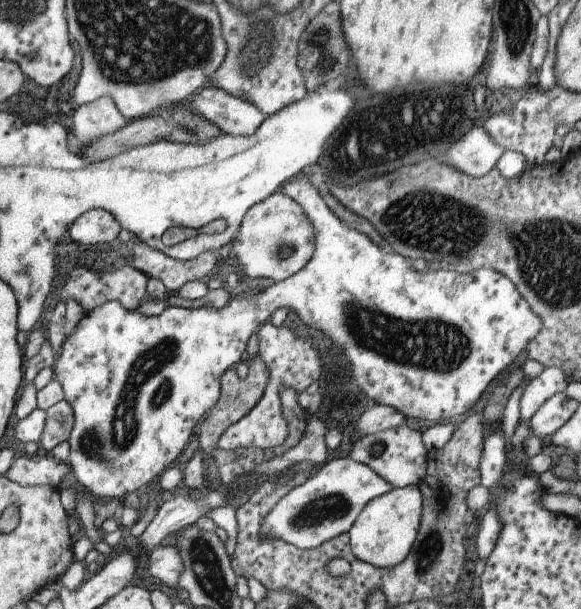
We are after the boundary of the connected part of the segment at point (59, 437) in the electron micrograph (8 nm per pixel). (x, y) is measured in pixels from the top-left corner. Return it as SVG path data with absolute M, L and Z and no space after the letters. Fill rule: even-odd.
M63 399L46 410L46 421L40 445L45 450L53 450L57 444L68 440L73 425L73 408L67 400Z

